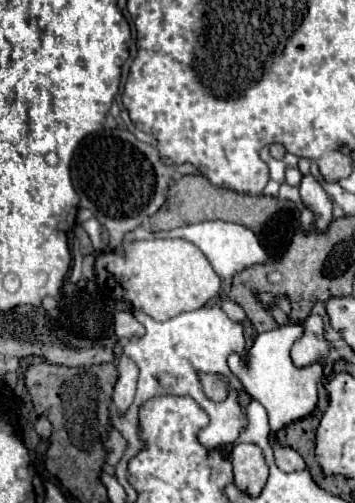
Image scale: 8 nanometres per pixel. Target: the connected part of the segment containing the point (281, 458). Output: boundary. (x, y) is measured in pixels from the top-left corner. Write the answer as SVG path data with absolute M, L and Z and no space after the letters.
M271 434L271 438L273 438L275 464L279 466L279 470L283 470L283 472L297 472L297 470L303 470L303 468L305 468L303 458L301 458L295 450L291 450L291 448L287 448L287 446L281 446L281 444L275 440L273 434Z

